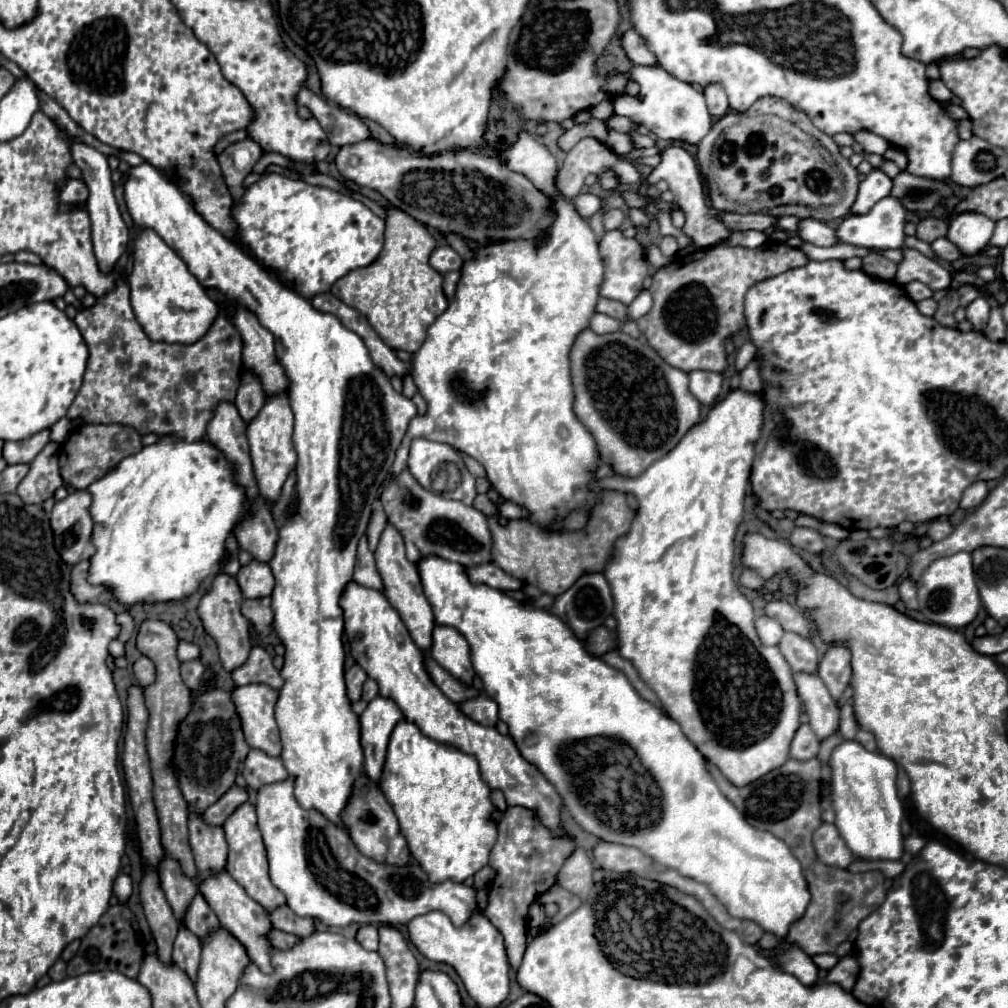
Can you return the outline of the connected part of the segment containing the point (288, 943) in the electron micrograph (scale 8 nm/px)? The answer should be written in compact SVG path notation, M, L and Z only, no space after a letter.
M273 930L271 932L271 940L273 940L273 946L281 948L281 950L291 950L293 946L297 946L299 938L293 936L293 934L287 934L287 932L281 932L281 930Z

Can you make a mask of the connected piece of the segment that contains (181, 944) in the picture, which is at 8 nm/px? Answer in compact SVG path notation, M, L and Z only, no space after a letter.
M181 928L173 946L173 962L183 970L193 982L197 982L199 962L201 962L201 940L195 938L187 928Z

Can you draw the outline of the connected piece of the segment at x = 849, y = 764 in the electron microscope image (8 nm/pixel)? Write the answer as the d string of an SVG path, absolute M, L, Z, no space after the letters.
M841 742L833 750L829 764L833 768L831 788L833 788L833 810L837 814L835 826L841 832L853 856L859 856L861 860L899 860L903 854L903 834L899 828L903 818L903 806L895 788L897 778L895 762L881 752L867 752L857 742Z

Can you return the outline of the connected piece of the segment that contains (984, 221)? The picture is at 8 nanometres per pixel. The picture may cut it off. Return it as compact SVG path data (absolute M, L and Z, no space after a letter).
M961 212L951 218L947 238L955 242L959 250L963 250L963 254L975 254L989 244L993 230L995 222L985 214Z

